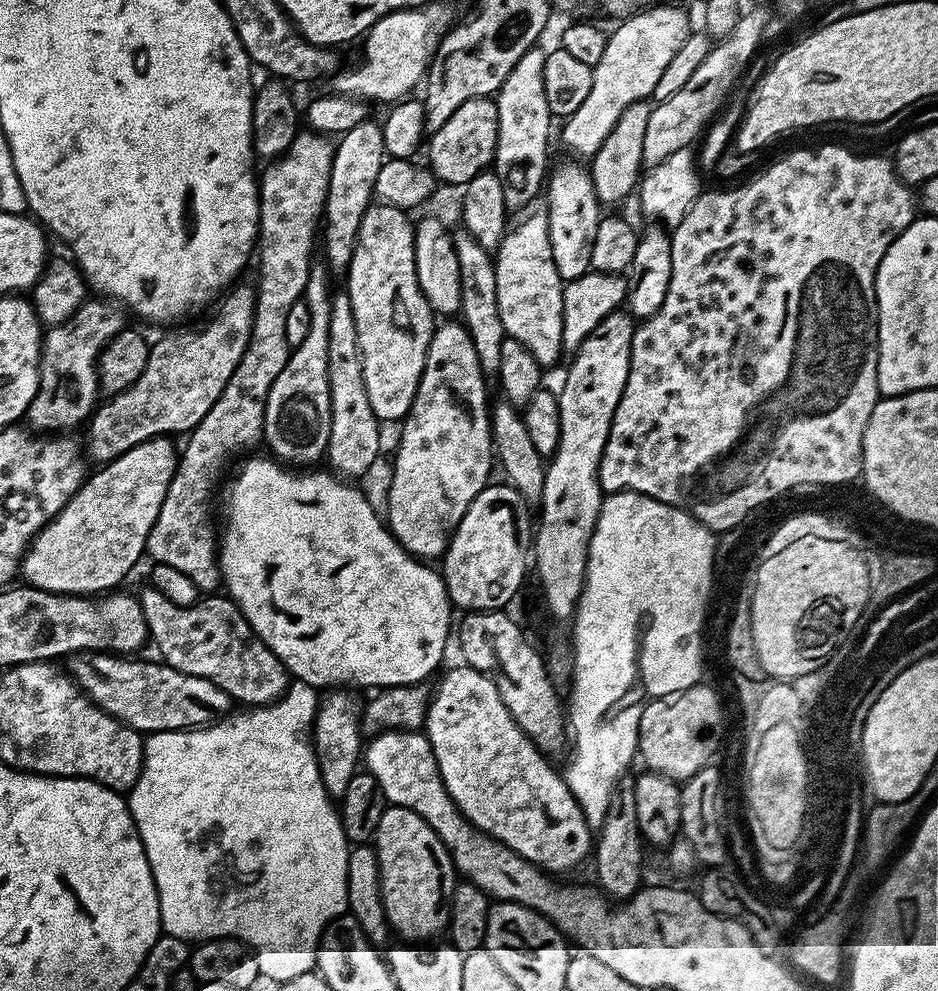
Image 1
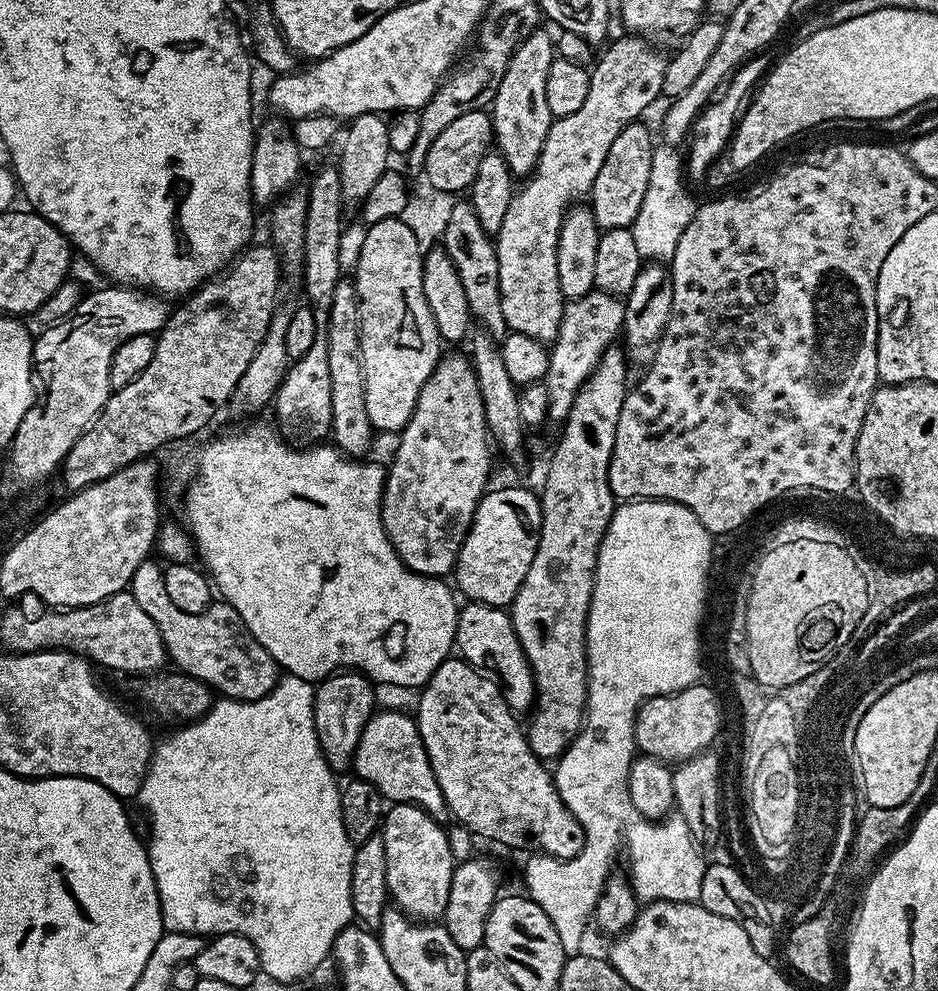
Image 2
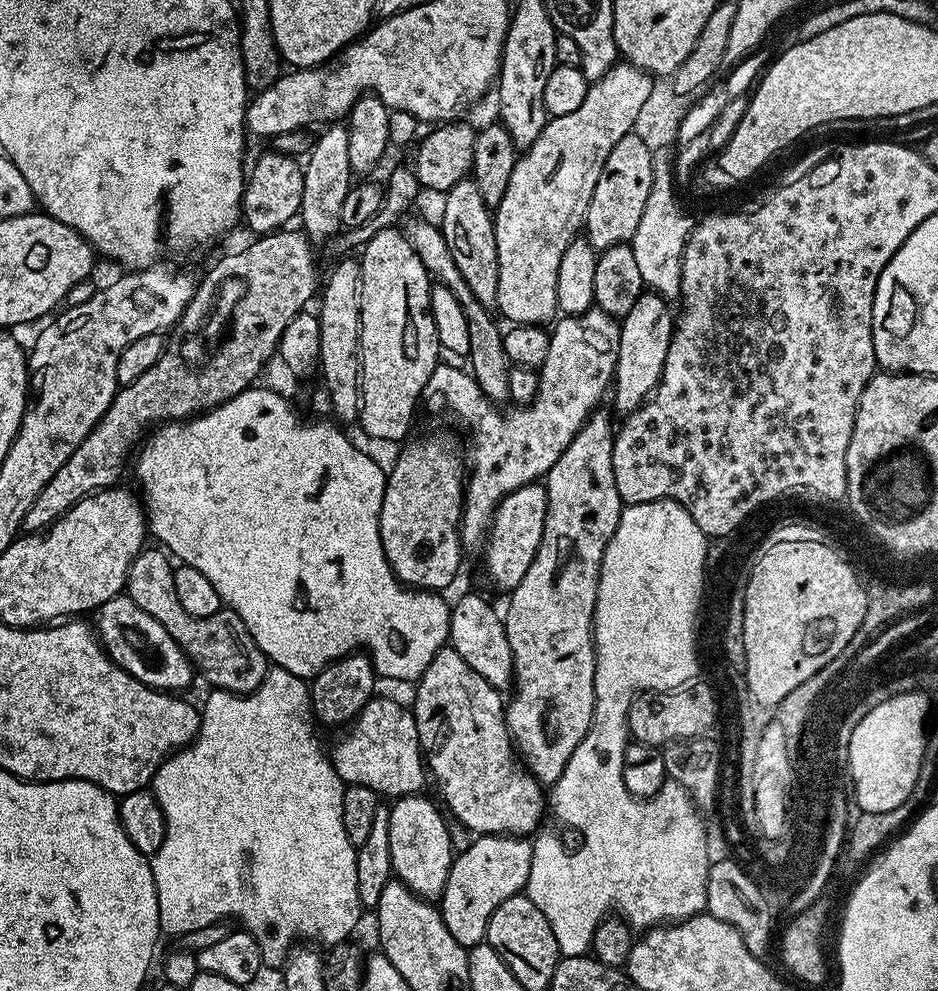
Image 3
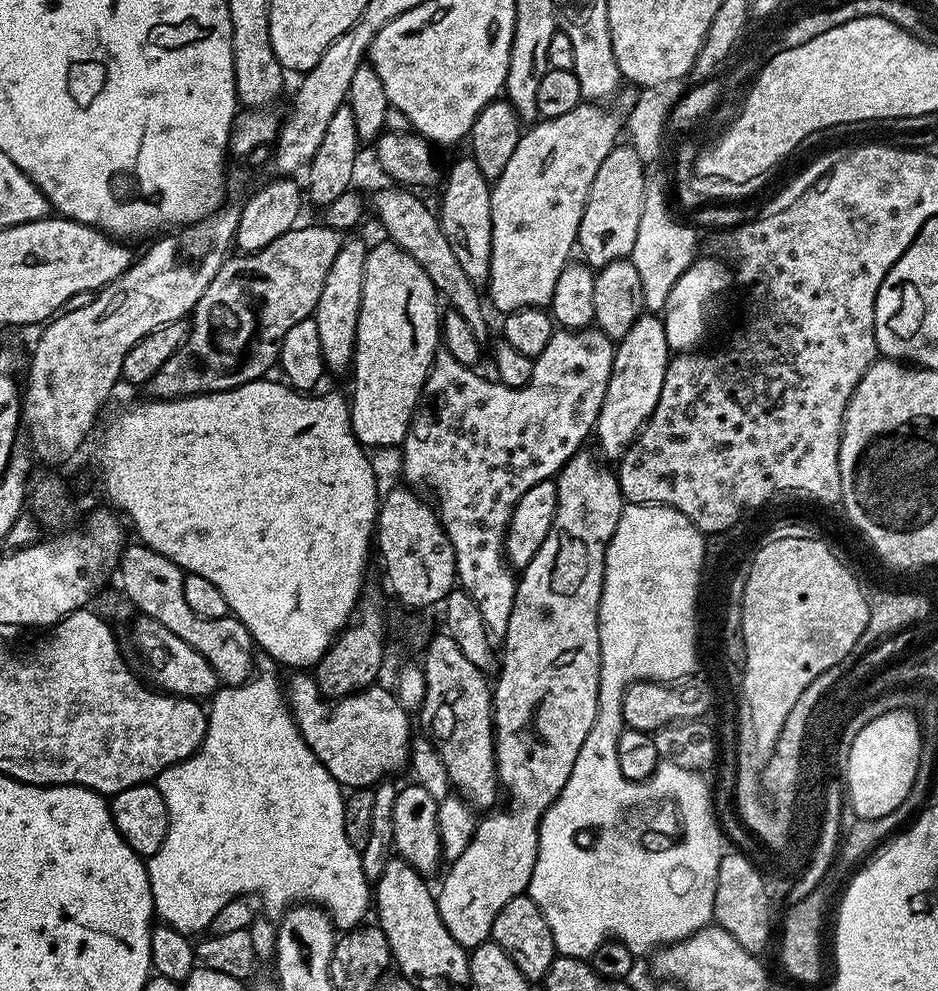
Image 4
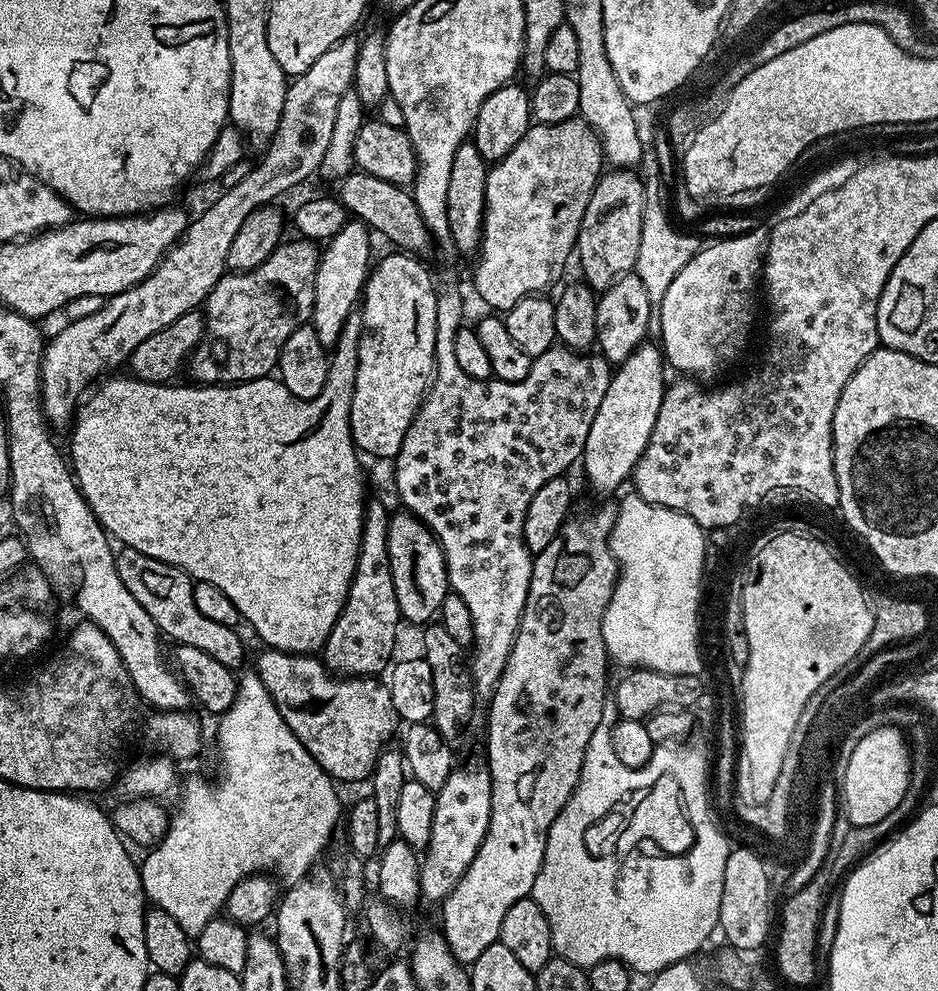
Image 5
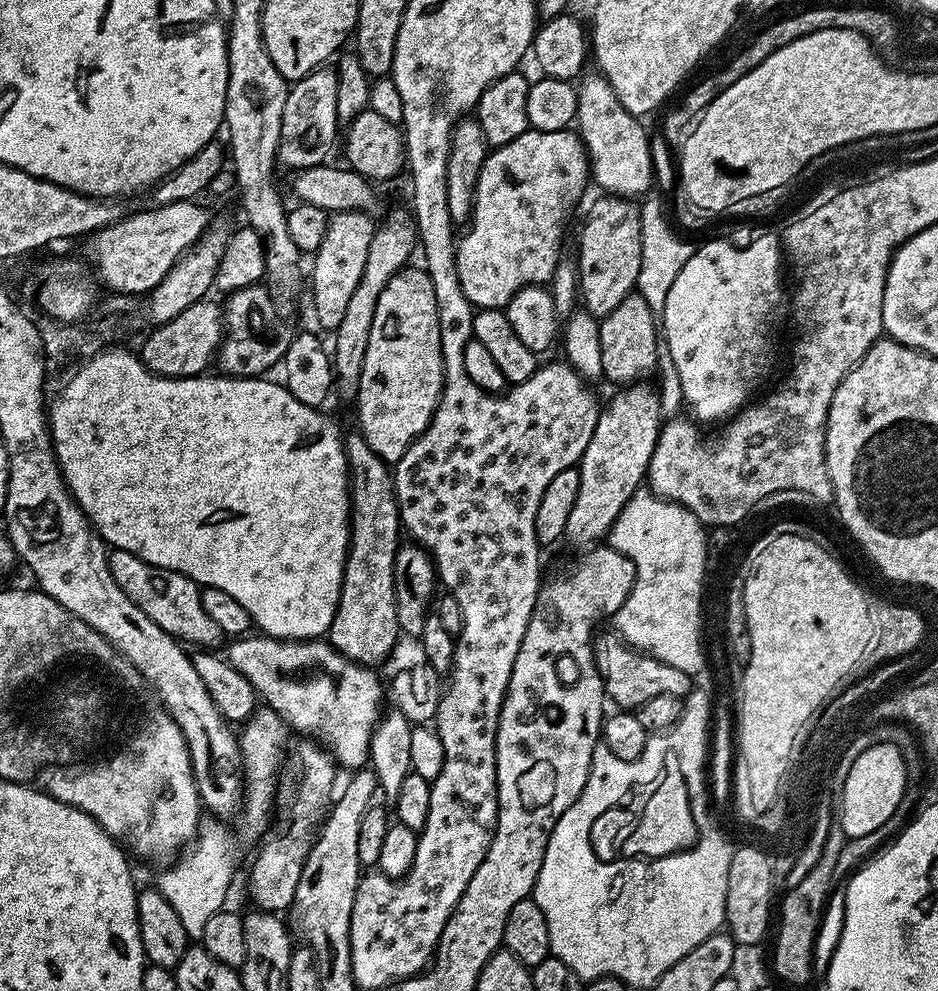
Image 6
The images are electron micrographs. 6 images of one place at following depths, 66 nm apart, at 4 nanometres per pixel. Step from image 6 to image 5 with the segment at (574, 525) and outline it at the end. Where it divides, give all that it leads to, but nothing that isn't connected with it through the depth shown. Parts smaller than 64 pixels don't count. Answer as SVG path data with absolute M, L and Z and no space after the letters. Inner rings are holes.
M639 344L634 354L613 371L602 406L598 406L598 414L594 414L594 426L590 426L590 434L586 434L582 465L589 486L596 492L612 492L626 484L638 458L642 458L646 450L646 442L650 442L666 389L664 353L653 344Z

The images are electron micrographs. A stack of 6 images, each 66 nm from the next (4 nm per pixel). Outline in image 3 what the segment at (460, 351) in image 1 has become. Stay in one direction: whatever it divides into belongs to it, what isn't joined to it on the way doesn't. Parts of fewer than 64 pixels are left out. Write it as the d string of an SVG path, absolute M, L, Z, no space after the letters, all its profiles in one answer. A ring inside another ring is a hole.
M424 436L421 440L409 439L403 445L404 449L400 452L400 457L396 460L392 472L387 473L386 483L384 485L384 497L382 498L382 510L380 511L380 541L384 547L384 553L388 559L388 565L392 568L392 573L400 579L402 584L407 584L409 588L418 588L421 590L444 590L456 580L456 575L460 572L460 552L462 545L460 543L460 515L464 509L464 490L466 487L466 460L463 455L456 453L456 444L448 436Z

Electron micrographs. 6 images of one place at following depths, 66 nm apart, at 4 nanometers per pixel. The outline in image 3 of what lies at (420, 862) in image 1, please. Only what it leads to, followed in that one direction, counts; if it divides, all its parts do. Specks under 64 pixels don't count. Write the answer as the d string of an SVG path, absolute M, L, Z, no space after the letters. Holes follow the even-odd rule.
M424 794L402 796L395 801L396 805L388 808L390 822L390 862L395 879L401 880L411 892L418 894L429 902L439 901L444 894L444 887L452 869L454 851L452 852L452 836L448 833L448 824L444 821L445 813L435 808Z

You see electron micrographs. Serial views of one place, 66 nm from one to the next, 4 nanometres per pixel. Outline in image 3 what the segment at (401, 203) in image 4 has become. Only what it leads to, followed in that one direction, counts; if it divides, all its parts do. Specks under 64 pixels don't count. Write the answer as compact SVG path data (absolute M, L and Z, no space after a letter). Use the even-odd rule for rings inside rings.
M416 216L413 220L405 219L402 224L404 237L414 246L414 254L422 262L422 266L428 271L429 277L435 283L446 286L454 298L458 298L458 306L462 306L462 314L466 314L466 331L470 333L470 350L466 357L467 367L470 369L472 376L478 382L482 394L493 402L502 402L508 400L510 394L510 361L506 350L504 349L504 332L502 328L492 321L493 313L474 298L470 291L470 286L462 279L462 274L458 271L458 266L454 263L454 257L450 255L450 249L446 246L446 238L440 233L439 227L432 224L422 217Z

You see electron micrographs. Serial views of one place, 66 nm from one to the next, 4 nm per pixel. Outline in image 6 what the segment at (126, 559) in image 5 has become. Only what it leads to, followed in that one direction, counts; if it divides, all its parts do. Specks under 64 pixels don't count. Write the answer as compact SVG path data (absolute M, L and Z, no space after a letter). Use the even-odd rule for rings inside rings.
M117 548L109 551L108 565L114 582L118 582L126 598L130 598L130 602L134 602L146 614L150 614L150 618L154 618L154 622L158 622L162 630L166 630L177 640L188 646L200 644L196 646L212 650L217 647L215 644L219 640L225 639L222 626L218 626L218 622L214 622L214 618L210 618L206 615L206 610L202 610L201 585L195 584L188 576L178 574L169 568L147 564L142 558Z

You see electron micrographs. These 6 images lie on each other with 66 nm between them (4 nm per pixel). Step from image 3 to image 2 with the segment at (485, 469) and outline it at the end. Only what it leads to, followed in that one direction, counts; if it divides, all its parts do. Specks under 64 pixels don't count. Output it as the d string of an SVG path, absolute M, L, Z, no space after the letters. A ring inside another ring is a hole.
M593 290L582 298L565 303L558 334L555 340L551 341L548 353L546 383L550 394L549 421L562 422L568 417L570 406L574 406L576 391L590 378L606 349L617 343L623 327L624 300L611 296L609 292Z

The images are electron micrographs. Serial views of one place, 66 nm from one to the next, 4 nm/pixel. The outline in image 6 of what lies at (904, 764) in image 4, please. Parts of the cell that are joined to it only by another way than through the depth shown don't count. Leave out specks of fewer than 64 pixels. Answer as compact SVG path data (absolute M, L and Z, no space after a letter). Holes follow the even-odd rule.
M880 744L870 746L868 750L859 754L850 766L850 772L846 775L845 793L842 794L842 830L847 839L862 838L862 834L870 834L878 830L890 818L896 815L898 806L902 802L904 793L908 791L908 768L904 765L904 756L894 745Z

